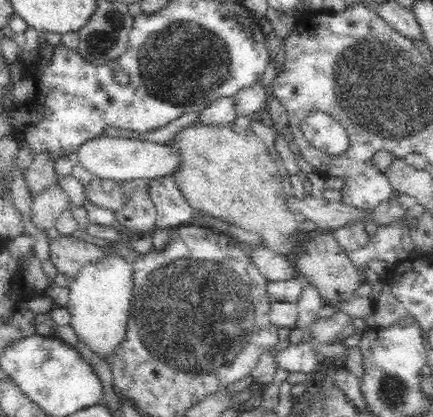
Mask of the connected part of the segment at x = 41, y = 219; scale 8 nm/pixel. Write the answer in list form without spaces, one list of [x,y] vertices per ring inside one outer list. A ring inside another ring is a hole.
[[[55,184],[50,190],[33,199],[31,208],[31,222],[41,232],[47,232],[55,226],[56,218],[65,208],[68,200],[67,194]]]

